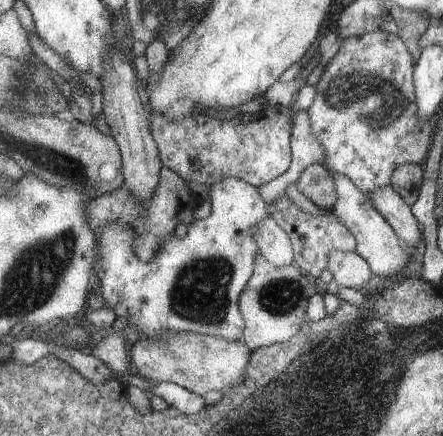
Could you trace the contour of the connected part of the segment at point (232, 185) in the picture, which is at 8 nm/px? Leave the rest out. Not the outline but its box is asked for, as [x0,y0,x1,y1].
[93,178,271,340]

